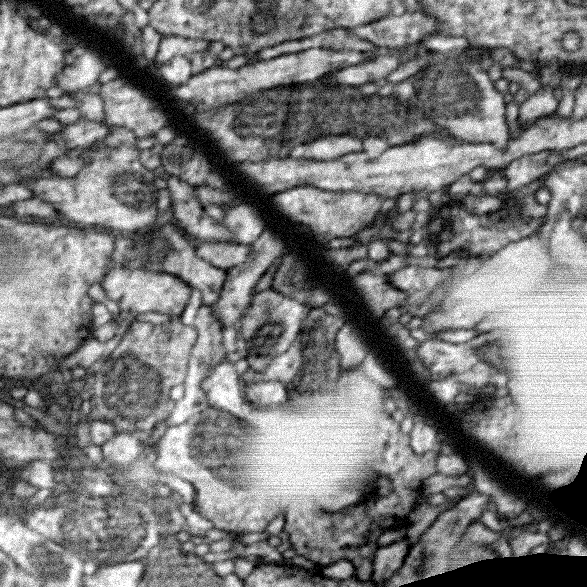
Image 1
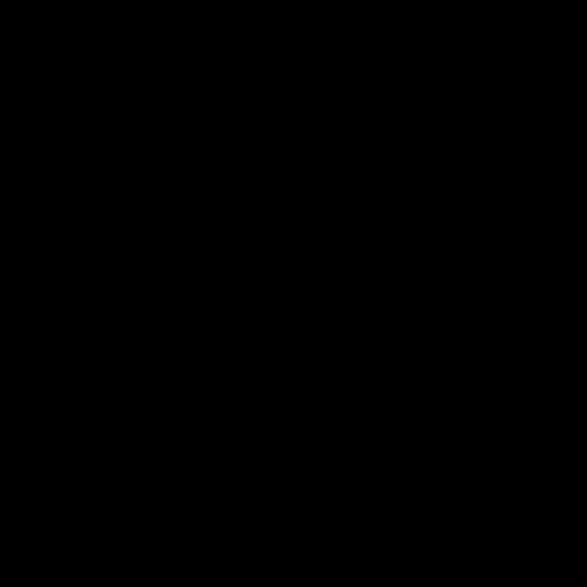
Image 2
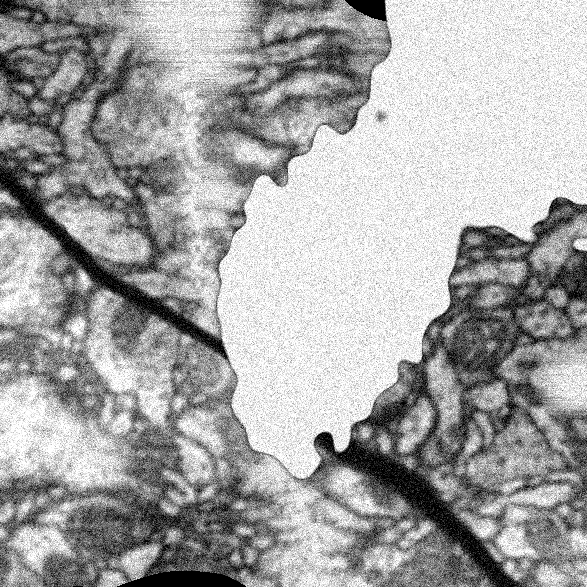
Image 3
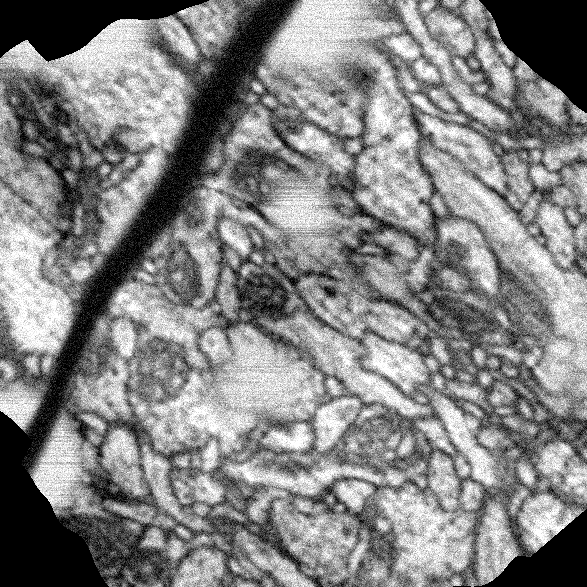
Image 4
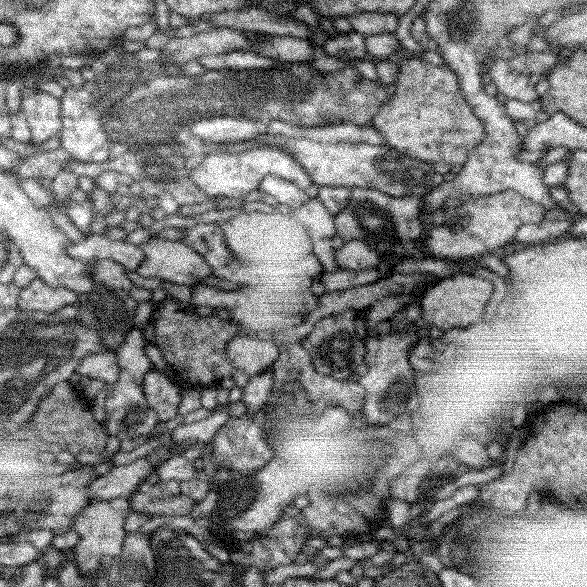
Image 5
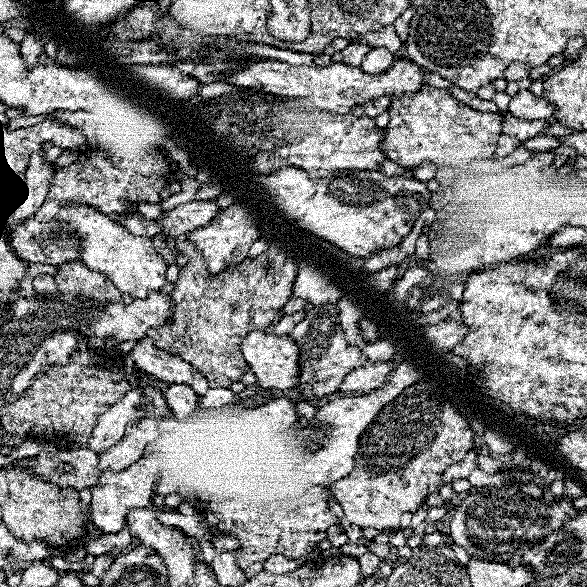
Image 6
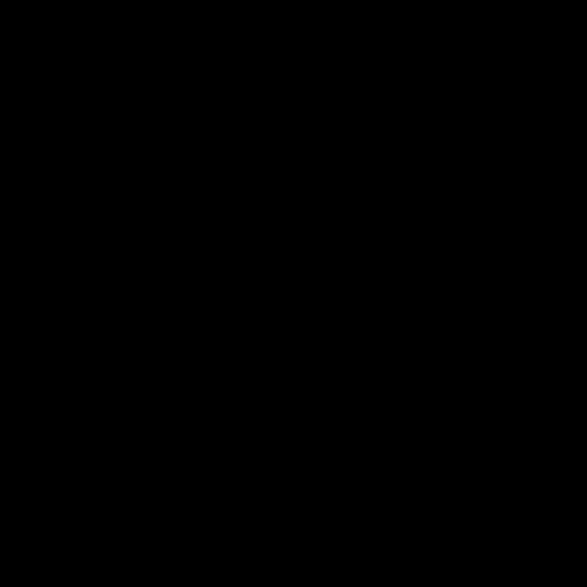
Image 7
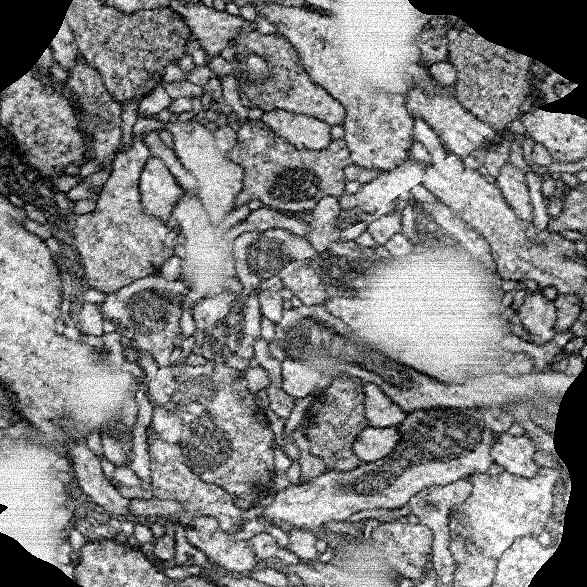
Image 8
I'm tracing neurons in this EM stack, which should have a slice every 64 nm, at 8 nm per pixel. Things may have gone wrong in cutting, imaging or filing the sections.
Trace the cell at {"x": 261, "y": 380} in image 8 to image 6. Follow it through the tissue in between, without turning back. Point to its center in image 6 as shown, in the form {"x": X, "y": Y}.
{"x": 293, "y": 528}

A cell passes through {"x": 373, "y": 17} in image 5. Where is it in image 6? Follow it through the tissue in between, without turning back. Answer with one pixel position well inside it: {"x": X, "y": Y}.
{"x": 385, "y": 38}

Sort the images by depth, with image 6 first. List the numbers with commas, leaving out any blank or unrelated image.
6, 1, 5, 3, 4, 8

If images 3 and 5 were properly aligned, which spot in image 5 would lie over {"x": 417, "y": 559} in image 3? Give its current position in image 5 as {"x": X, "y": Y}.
{"x": 193, "y": 572}

